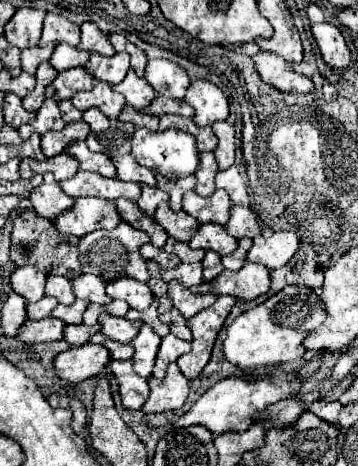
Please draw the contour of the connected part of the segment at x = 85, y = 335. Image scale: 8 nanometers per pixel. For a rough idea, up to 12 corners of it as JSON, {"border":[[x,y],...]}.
{"border":[[99,323],[67,325],[65,341],[79,347],[89,343],[91,335],[101,331]]}

